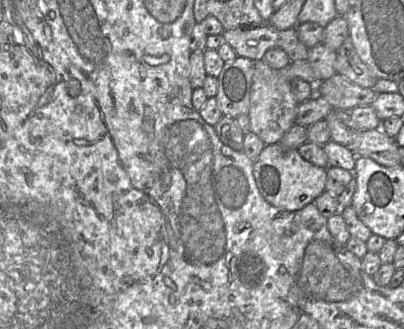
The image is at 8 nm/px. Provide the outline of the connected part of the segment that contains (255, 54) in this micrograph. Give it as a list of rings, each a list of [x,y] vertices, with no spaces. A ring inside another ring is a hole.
[[[265,23],[255,28],[237,28],[224,30],[225,43],[235,51],[237,56],[261,60],[270,48],[279,47],[291,61],[307,60],[309,49],[298,39],[295,27],[278,30]]]

